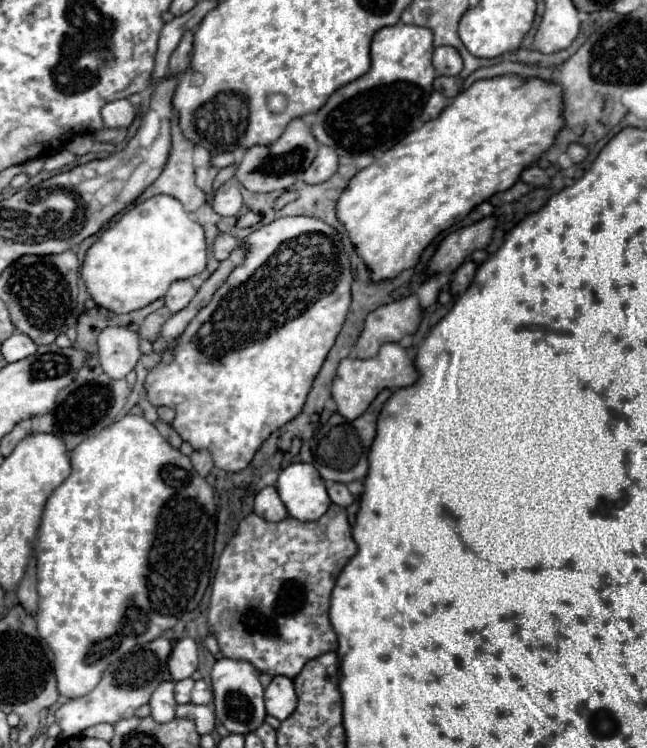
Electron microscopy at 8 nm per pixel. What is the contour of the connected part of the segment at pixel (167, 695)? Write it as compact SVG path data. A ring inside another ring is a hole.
M162 681L158 689L150 697L150 709L152 709L152 719L158 723L172 721L176 715L176 701L174 701L174 683L172 681Z

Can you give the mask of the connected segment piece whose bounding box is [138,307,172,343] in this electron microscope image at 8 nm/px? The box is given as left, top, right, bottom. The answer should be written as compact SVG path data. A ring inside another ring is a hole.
M162 307L162 309L154 311L152 315L148 315L148 317L142 321L140 329L138 329L140 337L146 339L146 341L150 341L150 343L154 343L154 341L160 337L160 327L164 325L164 321L166 321L170 315L172 315L172 313L170 313L166 307Z

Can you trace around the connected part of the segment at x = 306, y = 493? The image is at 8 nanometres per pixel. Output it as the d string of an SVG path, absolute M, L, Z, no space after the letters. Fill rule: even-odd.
M292 463L282 469L276 489L288 513L298 521L320 519L332 503L312 463Z

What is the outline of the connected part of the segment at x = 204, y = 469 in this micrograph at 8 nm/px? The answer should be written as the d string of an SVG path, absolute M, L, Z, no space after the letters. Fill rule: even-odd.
M198 449L198 451L194 451L194 453L190 455L190 459L192 459L194 469L196 469L202 477L206 477L206 475L210 473L210 469L214 467L214 463L212 463L212 455L210 455L206 449Z

